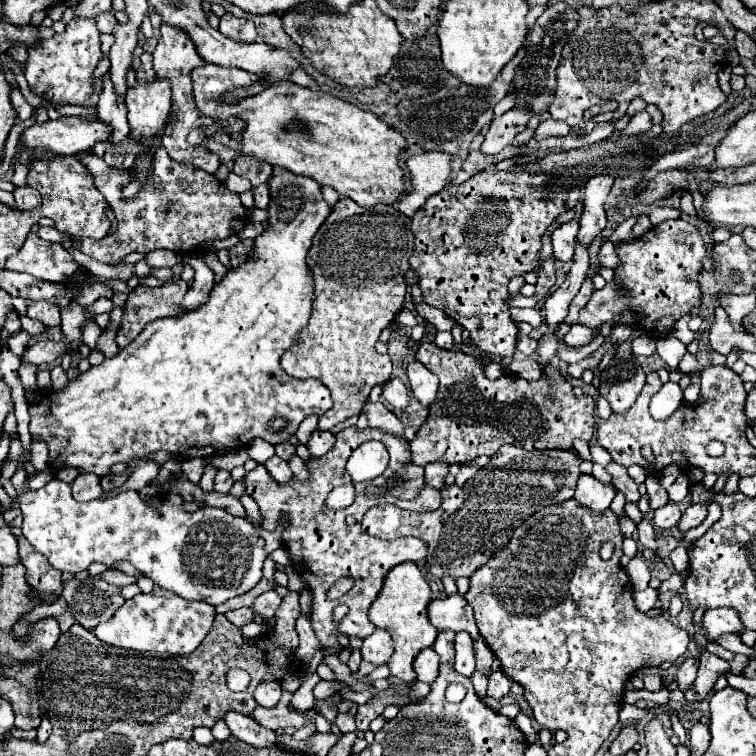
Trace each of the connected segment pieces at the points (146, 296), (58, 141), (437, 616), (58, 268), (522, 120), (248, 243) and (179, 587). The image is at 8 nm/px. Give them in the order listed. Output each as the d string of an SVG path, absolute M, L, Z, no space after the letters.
M179 280L177 284L167 282L155 288L139 284L127 298L121 330L117 332L117 346L125 348L145 328L147 322L163 316L177 316L179 312L183 312L179 304L187 290L189 286L183 280Z
M67 116L59 120L47 120L27 128L21 136L27 148L47 148L59 156L79 154L91 150L97 142L111 138L111 126L95 116Z
M441 592L433 598L427 606L429 620L439 630L453 630L453 632L469 632L471 638L479 638L479 630L475 624L475 616L467 600L459 594L445 594Z
M29 232L23 248L15 256L7 258L5 268L15 272L27 272L39 280L55 284L63 284L71 276L83 272L83 268L61 244L45 242L35 232Z
M519 106L519 108L511 108L503 116L493 118L489 124L489 130L485 134L485 142L483 142L481 150L485 154L501 152L505 146L509 146L515 140L515 136L519 132L523 132L527 128L527 122L531 116L533 116L531 110L527 110L525 106Z
M241 240L237 246L229 248L229 260L231 260L231 266L237 268L241 262L245 262L245 256L247 252L253 248L253 240Z
M53 478L49 484L45 484L45 486L39 488L39 490L33 490L33 492L27 490L27 492L23 492L17 502L19 502L21 514L23 514L23 526L21 526L23 536L39 550L39 553L47 557L48 561L55 569L61 570L61 572L81 572L81 570L87 570L87 566L89 566L91 562L101 562L101 564L105 564L107 568L113 568L113 564L115 564L117 560L129 560L143 576L151 578L151 580L153 580L155 584L159 584L161 588L171 590L171 592L175 592L177 596L183 596L185 600L203 600L203 602L207 602L207 604L211 604L211 606L219 606L219 604L227 602L229 598L235 598L235 596L239 596L239 594L249 592L249 590L263 578L263 562L265 562L265 558L267 558L267 552L263 550L265 542L263 542L263 538L257 534L257 530L247 522L247 518L237 518L237 516L227 514L225 510L209 508L209 506L205 506L205 508L201 508L201 510L197 510L197 512L185 512L185 510L181 508L183 500L181 500L177 494L167 494L167 496L163 498L159 510L147 506L147 504L139 498L139 494L133 492L133 490L121 492L119 496L107 498L107 500L101 500L101 498L99 498L99 500L91 500L91 502L77 502L77 500L71 496L71 486L65 484L65 482L59 480L59 478Z

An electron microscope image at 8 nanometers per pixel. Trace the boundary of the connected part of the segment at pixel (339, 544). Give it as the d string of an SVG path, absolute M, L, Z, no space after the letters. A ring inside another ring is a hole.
M347 428L343 430L341 434L337 434L337 442L335 442L335 448L327 452L327 456L323 458L313 458L313 462L307 464L307 470L309 470L309 482L307 484L301 484L297 482L295 478L281 486L281 484L275 484L275 480L269 476L267 468L265 466L257 466L255 470L247 472L245 474L245 490L247 494L259 504L259 510L261 510L261 516L263 516L263 528L273 532L275 530L275 524L277 524L277 518L285 512L289 514L289 526L285 528L283 532L283 546L289 550L291 554L291 562L293 562L293 568L299 572L299 576L303 578L303 582L307 584L307 588L313 592L315 600L313 600L313 612L311 612L311 620L313 620L313 630L317 634L317 638L321 640L321 644L325 648L337 648L339 642L337 642L337 630L343 632L345 636L359 636L359 638L367 638L375 626L371 624L367 612L369 612L369 606L371 602L377 598L379 590L383 588L383 580L387 576L387 572L391 568L395 568L397 564L403 564L403 562L415 562L421 570L423 576L427 576L427 544L419 538L413 538L413 536L407 536L407 538L397 538L397 540L379 540L379 538L373 538L369 536L365 530L361 530L361 520L363 520L363 514L374 506L389 502L389 504L395 504L403 510L413 510L413 512L431 512L431 510L437 510L441 506L441 492L431 488L431 486L425 486L419 494L417 500L413 502L401 502L393 496L383 496L380 498L367 498L365 496L365 488L367 486L383 486L387 482L387 478L391 476L391 472L395 472L397 468L405 466L407 462L411 460L411 452L409 452L409 444L407 440L399 438L399 436L391 436L391 434L385 434L381 430L375 430L375 428L367 428L363 432L357 434L355 428ZM367 440L379 440L383 442L383 446L389 450L389 466L381 476L377 476L375 480L369 480L369 482L357 482L355 484L355 490L357 490L357 500L345 508L345 510L339 510L339 512L333 512L333 510L327 510L325 508L325 498L329 496L329 492L335 488L335 486L343 486L347 482L351 482L349 474L345 472L345 464L351 456L351 452L361 446L363 442ZM345 516L355 516L357 524L355 526L347 526L345 524ZM343 576L349 576L355 580L355 588L345 594L341 600L327 600L327 592L329 588ZM339 604L347 604L349 606L349 612L347 616L341 620L339 626L333 624L333 618L331 618L331 612L335 606Z

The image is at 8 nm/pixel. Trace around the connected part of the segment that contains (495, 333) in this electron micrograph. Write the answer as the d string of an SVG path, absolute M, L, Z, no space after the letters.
M613 122L597 124L591 132L573 130L561 138L547 138L547 140L529 140L523 144L521 152L515 154L515 164L505 170L483 170L481 174L471 176L467 182L459 186L445 186L439 194L427 198L423 208L415 212L411 218L411 232L415 234L415 248L411 254L411 268L419 274L419 286L423 292L423 300L429 306L443 310L449 318L453 318L461 328L471 332L471 340L475 342L477 350L491 352L497 356L511 356L517 344L517 324L511 318L511 308L507 304L507 284L513 276L525 276L533 272L539 264L539 250L541 250L541 236L547 226L565 212L567 190L561 190L549 184L549 174L543 170L523 170L523 164L539 162L541 158L553 152L567 152L573 148L583 148L595 142L603 142L613 134Z

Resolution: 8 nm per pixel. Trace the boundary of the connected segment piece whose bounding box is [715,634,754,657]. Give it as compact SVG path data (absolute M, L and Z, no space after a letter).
M723 634L715 642L733 653L742 653L748 657L754 654L752 648L741 642L740 636L736 634Z

